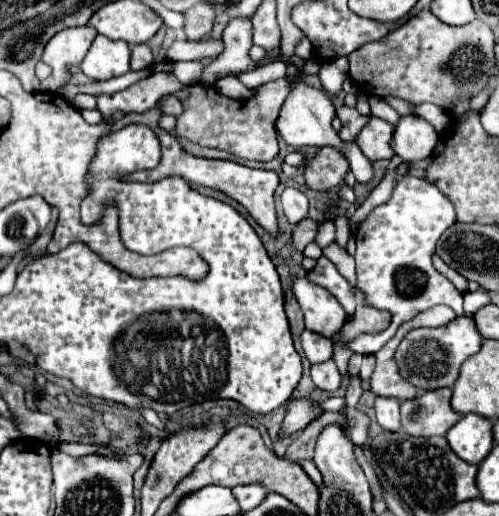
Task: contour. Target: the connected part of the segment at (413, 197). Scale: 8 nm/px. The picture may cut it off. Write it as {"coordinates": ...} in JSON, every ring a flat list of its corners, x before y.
{"coordinates":[[402,164,392,198,386,204,374,208,354,234,354,258,358,274,356,288,360,288,366,294,370,306,388,310,392,314,392,322,384,332,374,336,360,334,354,342,350,342,350,348,354,353,376,353,396,334,402,322,412,320,418,312,424,312,432,306,446,304,454,308,458,316,462,314,462,294,448,278,444,278,432,266,434,246,442,232,450,228,454,222,456,212,452,210,452,204,448,204,448,198,444,198,444,194,440,194,436,186,426,184,422,178,408,176,406,164]]}

